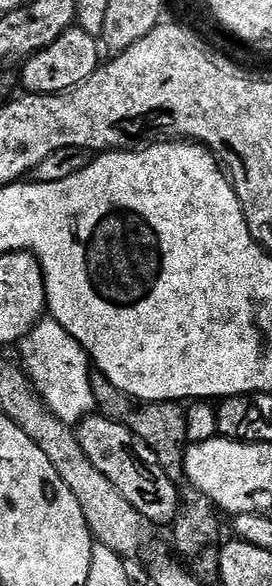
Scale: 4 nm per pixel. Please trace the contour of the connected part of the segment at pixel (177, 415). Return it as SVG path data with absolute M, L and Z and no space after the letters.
M103 379L92 382L92 390L96 396L96 409L103 416L120 425L125 425L158 459L158 463L169 477L180 479L184 477L184 453L190 444L186 435L186 409L183 404L174 401L138 401L135 397L127 397L114 383Z

